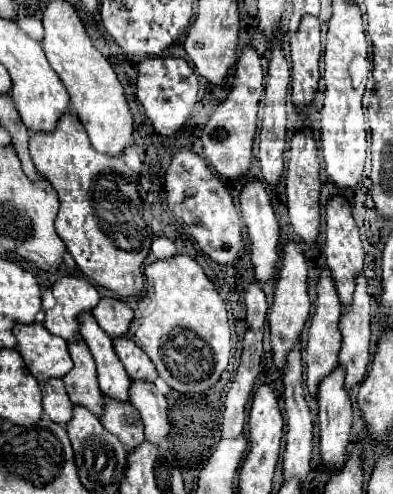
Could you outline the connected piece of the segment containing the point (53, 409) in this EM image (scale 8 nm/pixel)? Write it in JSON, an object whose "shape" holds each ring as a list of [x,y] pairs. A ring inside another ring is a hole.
{"shape":[[[52,378],[44,382],[42,386],[42,404],[44,404],[44,414],[56,422],[66,426],[72,420],[72,402],[66,394],[64,382],[60,378]]]}

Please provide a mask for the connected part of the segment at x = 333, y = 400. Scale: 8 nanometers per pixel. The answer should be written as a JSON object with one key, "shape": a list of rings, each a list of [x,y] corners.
{"shape":[[[338,364],[330,376],[322,378],[318,384],[318,426],[320,426],[320,452],[322,452],[322,464],[330,468],[330,474],[336,474],[344,460],[346,460],[346,446],[350,442],[350,428],[352,428],[352,404],[350,396],[344,388],[344,374],[342,366]]]}

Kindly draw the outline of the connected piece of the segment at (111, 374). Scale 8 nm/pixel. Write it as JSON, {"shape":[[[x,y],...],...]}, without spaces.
{"shape":[[[90,314],[80,316],[80,330],[86,340],[86,346],[90,348],[96,366],[98,366],[98,382],[100,390],[118,402],[128,402],[128,388],[132,380],[128,378],[120,358],[114,352],[112,340],[98,328],[98,322]]]}

